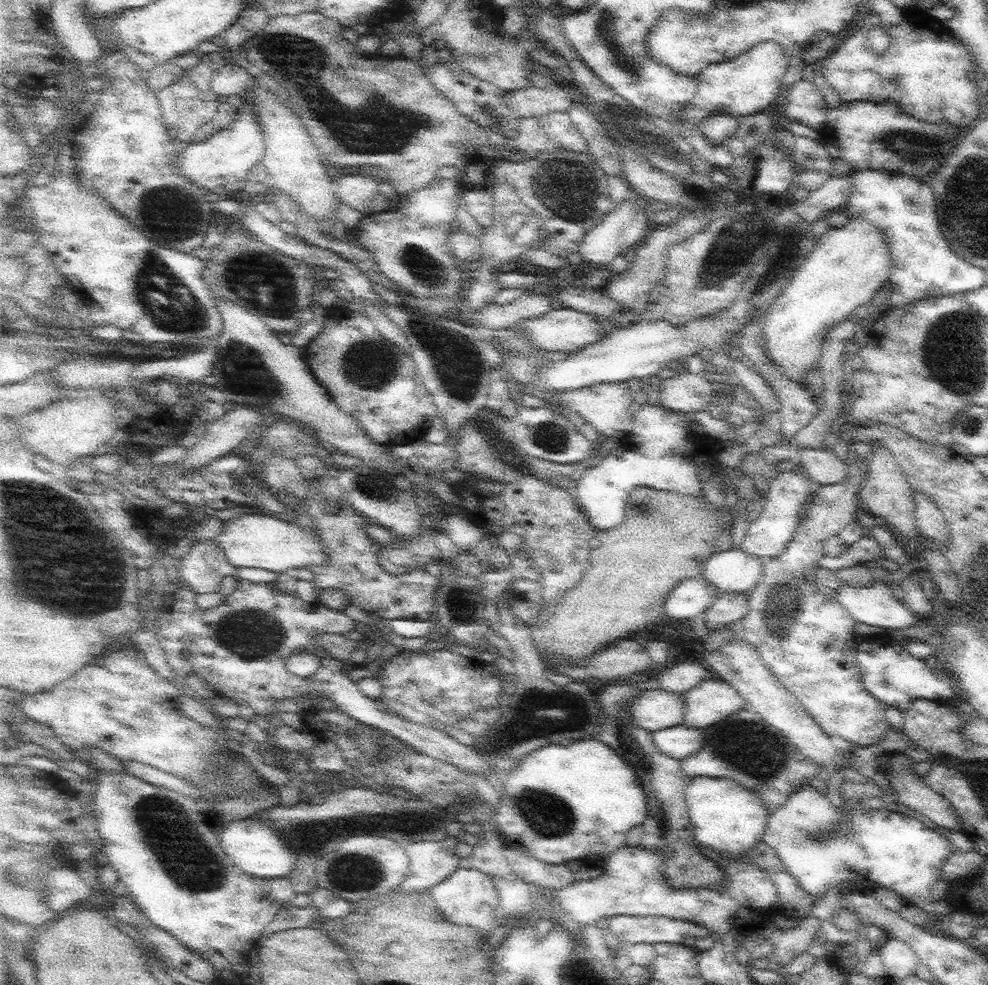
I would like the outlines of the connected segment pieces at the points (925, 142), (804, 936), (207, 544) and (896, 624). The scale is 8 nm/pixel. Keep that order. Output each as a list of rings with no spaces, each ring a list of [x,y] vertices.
[[[842,101],[838,107],[829,109],[826,124],[835,130],[840,158],[854,171],[887,170],[912,174],[912,178],[922,178],[938,170],[962,136],[948,121],[928,124],[900,110],[896,102]]]
[[[808,915],[798,922],[798,927],[777,934],[773,965],[780,964],[784,967],[793,958],[807,952],[820,928],[820,920],[816,916]]]
[[[217,540],[196,542],[190,552],[181,560],[181,580],[198,594],[218,592],[220,582],[225,576],[238,574],[236,567],[228,562],[224,549]]]
[[[877,580],[872,587],[842,585],[837,590],[838,601],[857,620],[880,628],[910,628],[917,624],[916,616],[906,603],[892,593],[890,583]]]

